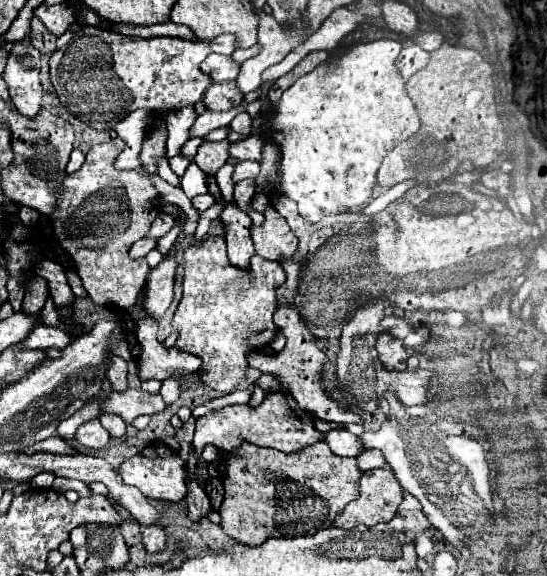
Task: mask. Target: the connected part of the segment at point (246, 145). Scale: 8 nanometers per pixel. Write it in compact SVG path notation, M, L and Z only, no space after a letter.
M253 135L253 137L247 137L243 141L237 141L237 143L231 143L231 157L237 157L237 159L251 159L251 161L259 161L261 163L261 153L263 153L263 147L265 143L261 141L259 135Z

